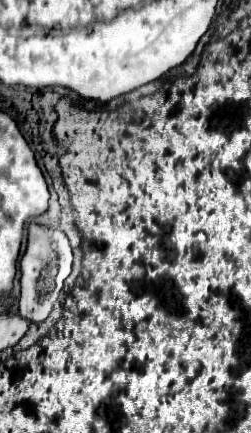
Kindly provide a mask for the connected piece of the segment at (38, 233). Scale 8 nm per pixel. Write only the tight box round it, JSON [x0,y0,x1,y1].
[19,224,71,324]

